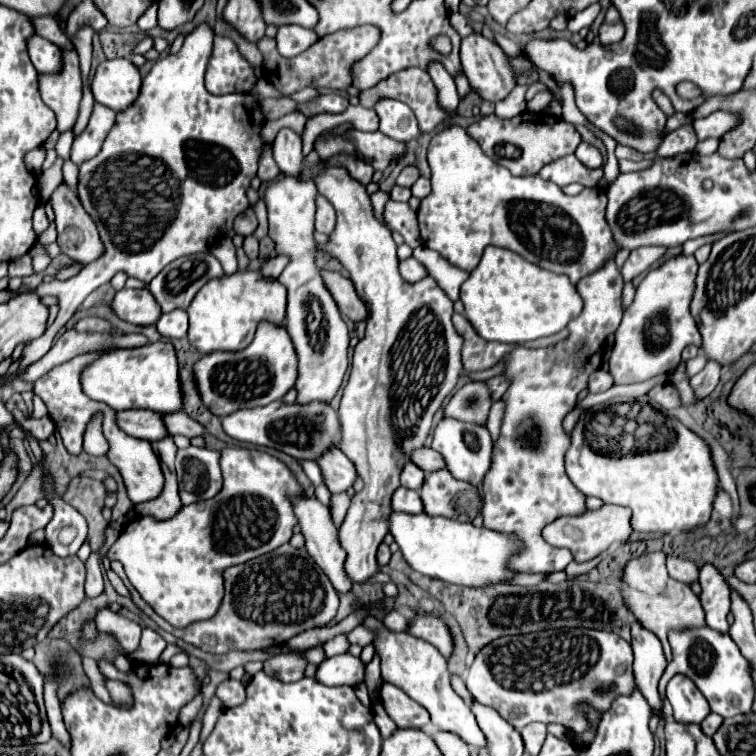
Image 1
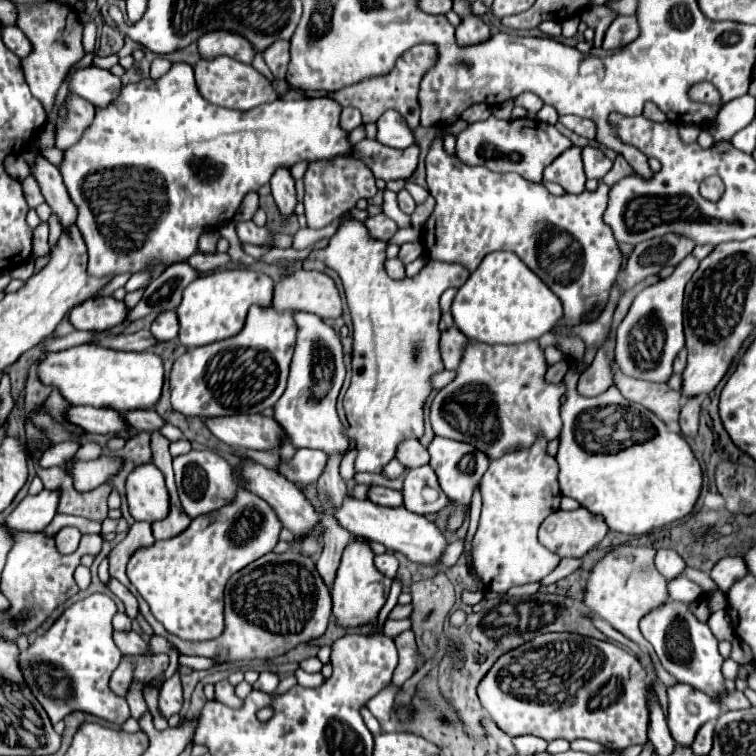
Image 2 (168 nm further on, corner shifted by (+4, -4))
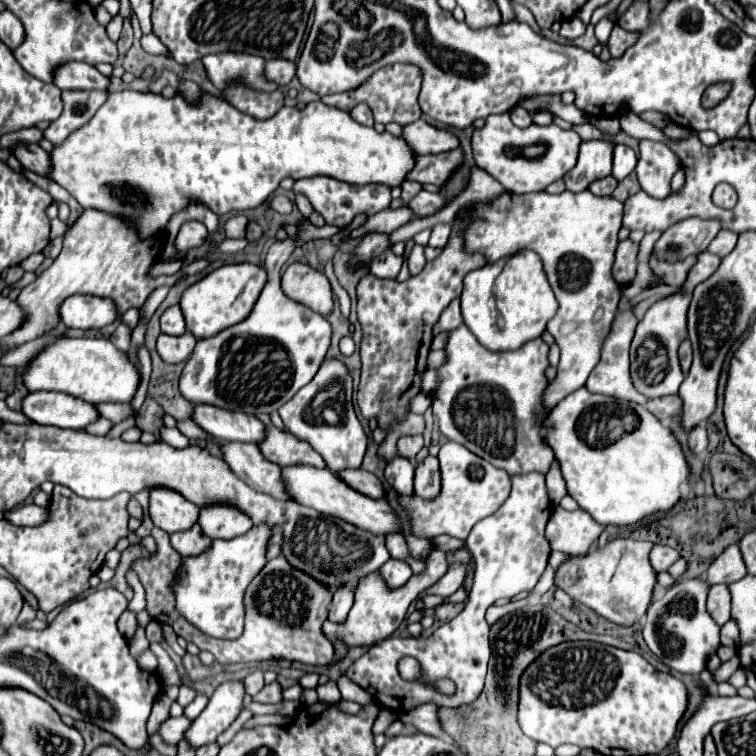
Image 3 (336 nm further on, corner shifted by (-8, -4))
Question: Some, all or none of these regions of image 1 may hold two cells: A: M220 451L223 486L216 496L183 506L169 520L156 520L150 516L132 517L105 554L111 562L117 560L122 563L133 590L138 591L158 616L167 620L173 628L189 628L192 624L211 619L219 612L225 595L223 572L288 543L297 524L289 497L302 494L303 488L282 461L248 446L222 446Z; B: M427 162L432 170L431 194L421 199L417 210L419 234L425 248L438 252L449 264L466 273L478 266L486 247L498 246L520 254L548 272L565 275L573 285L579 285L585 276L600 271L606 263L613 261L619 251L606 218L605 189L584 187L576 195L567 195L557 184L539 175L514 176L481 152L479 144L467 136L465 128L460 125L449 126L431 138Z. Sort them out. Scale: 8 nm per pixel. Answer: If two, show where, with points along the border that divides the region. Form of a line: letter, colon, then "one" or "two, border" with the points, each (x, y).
A: one
B: one

